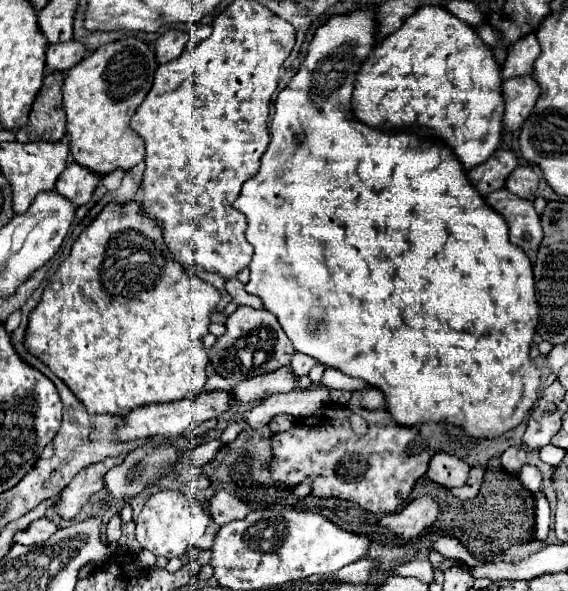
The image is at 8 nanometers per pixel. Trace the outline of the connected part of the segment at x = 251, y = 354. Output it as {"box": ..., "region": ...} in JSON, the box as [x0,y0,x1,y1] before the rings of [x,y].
{"box":[208,306,294,382],"region":[[[240,306],[228,316],[224,326],[226,332],[208,350],[212,372],[220,374],[222,378],[240,382],[250,376],[258,376],[288,366],[288,362],[292,360],[294,354],[292,342],[288,340],[288,336],[284,336],[284,330],[280,328],[276,316],[272,316],[268,310],[254,310],[248,306]]]}

